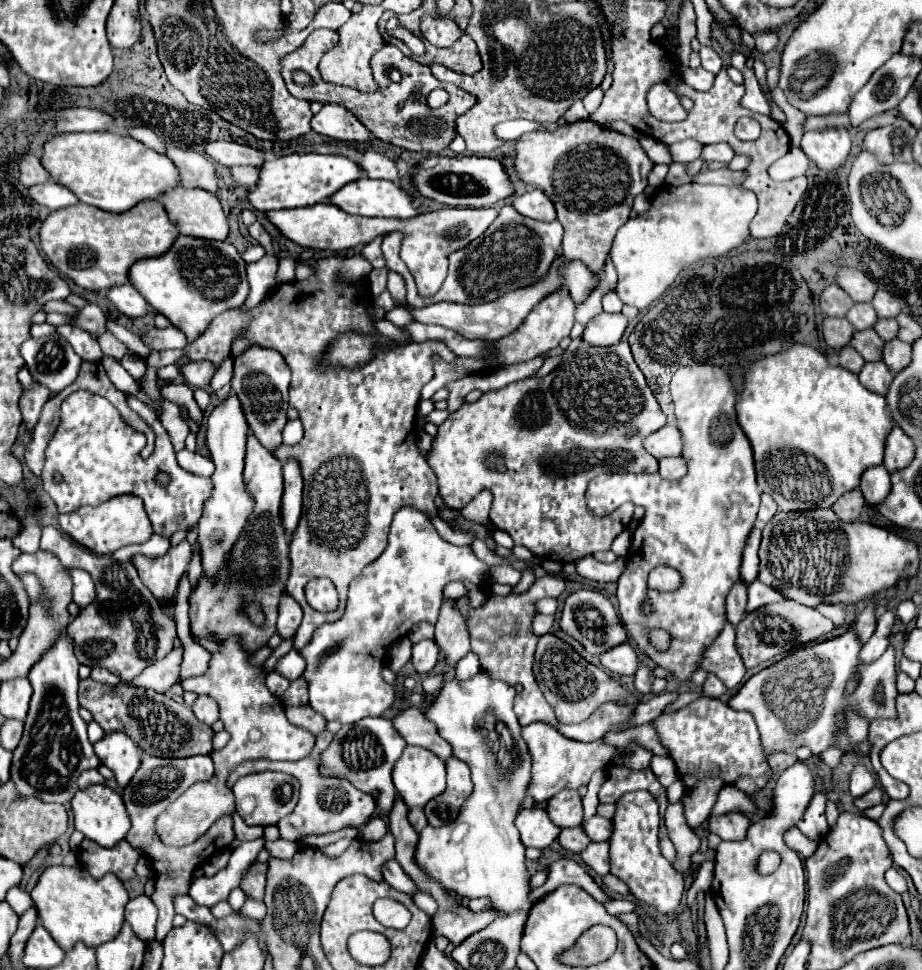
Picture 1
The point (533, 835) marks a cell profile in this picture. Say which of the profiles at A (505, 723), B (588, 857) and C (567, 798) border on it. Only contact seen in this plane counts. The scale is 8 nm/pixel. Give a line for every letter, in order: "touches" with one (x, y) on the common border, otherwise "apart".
A: touches (518, 830)
B: apart
C: touches (551, 819)

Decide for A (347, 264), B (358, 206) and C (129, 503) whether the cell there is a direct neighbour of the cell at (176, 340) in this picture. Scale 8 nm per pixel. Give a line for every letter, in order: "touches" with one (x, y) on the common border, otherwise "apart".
A: touches (170, 349)
B: apart
C: apart

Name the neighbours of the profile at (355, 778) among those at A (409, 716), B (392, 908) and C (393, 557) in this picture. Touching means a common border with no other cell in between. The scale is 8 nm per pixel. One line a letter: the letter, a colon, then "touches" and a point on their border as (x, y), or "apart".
A: touches (398, 732)
B: apart
C: touches (362, 718)

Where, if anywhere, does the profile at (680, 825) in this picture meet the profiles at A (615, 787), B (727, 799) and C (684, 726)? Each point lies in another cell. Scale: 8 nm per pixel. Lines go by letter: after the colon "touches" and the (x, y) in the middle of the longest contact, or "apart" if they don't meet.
A: touches (665, 812)
B: apart
C: touches (684, 816)

